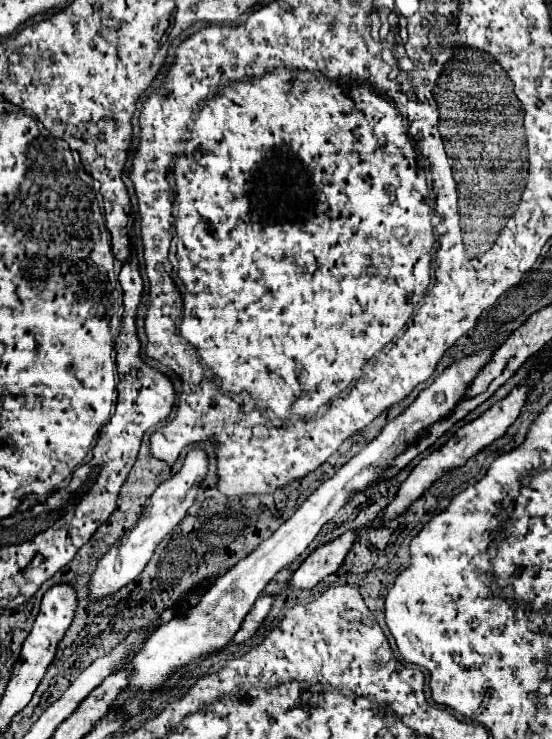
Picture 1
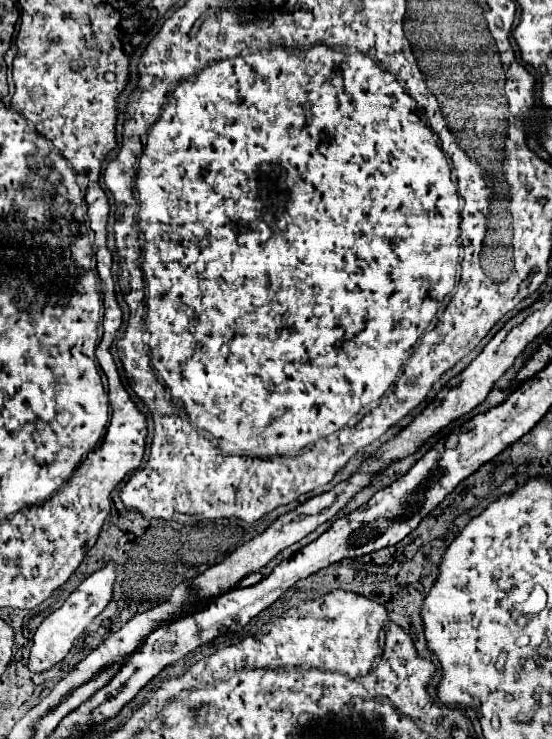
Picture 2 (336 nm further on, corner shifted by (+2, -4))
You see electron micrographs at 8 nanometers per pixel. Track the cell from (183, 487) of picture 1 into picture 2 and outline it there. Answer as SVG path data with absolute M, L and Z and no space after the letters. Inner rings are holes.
M114 561L106 563L100 571L92 573L90 577L86 577L72 593L70 597L64 601L64 605L60 609L56 609L54 613L50 613L40 627L34 633L34 645L30 651L30 669L32 671L44 671L50 669L52 665L60 663L68 651L72 649L74 639L90 625L90 621L100 615L104 611L104 607L112 601L112 591L114 591L114 581L116 581L116 565Z

